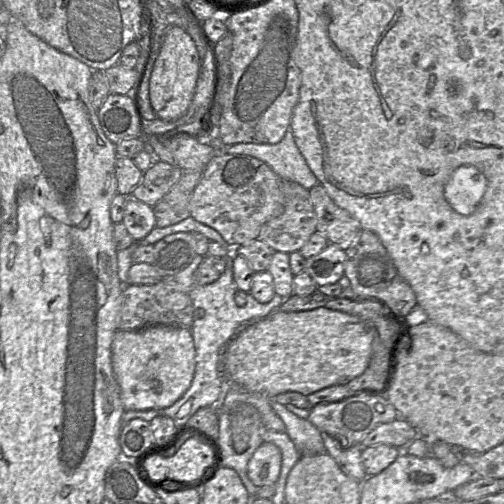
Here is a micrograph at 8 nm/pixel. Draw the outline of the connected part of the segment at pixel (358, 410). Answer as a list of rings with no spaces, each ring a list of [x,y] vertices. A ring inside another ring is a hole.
[[[359,395],[340,402],[317,404],[310,410],[308,421],[321,433],[335,436],[343,448],[360,444],[363,438],[379,424],[390,423],[399,417],[397,410],[386,397]]]

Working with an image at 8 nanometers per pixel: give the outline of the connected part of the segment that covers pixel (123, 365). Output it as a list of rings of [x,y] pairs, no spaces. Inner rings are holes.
[[[153,325],[139,330],[118,330],[112,342],[112,367],[124,410],[167,408],[189,389],[195,372],[195,346],[190,329]]]

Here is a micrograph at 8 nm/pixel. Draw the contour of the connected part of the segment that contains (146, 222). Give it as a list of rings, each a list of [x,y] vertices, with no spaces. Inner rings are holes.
[[[129,198],[124,210],[122,224],[135,242],[143,240],[155,227],[153,207]]]

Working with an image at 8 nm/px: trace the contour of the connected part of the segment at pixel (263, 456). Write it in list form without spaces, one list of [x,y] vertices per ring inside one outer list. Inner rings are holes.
[[[264,442],[248,462],[248,477],[259,488],[273,485],[280,475],[281,464],[280,449],[270,442]]]

